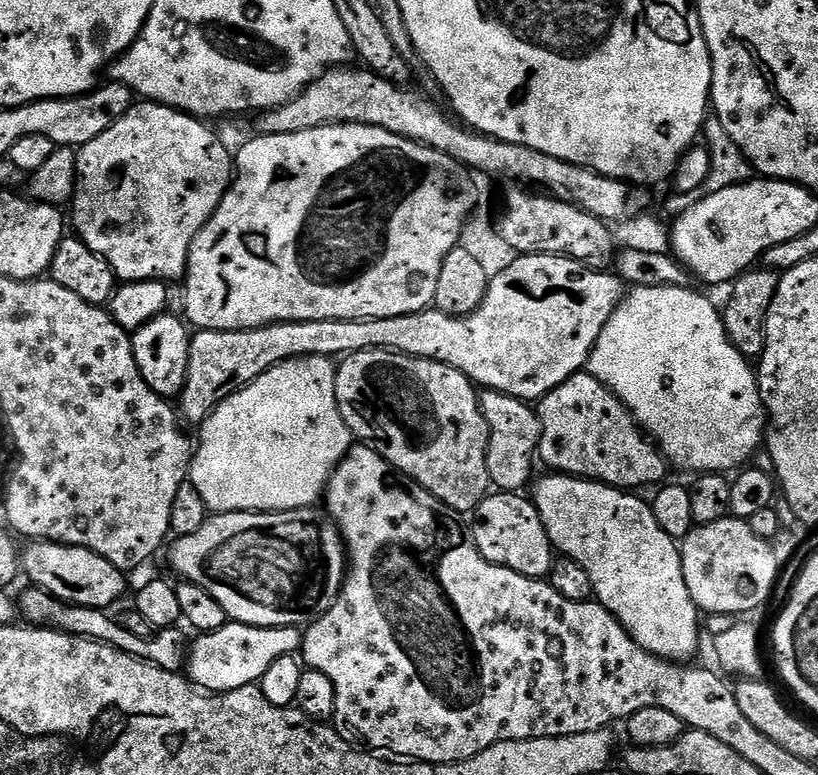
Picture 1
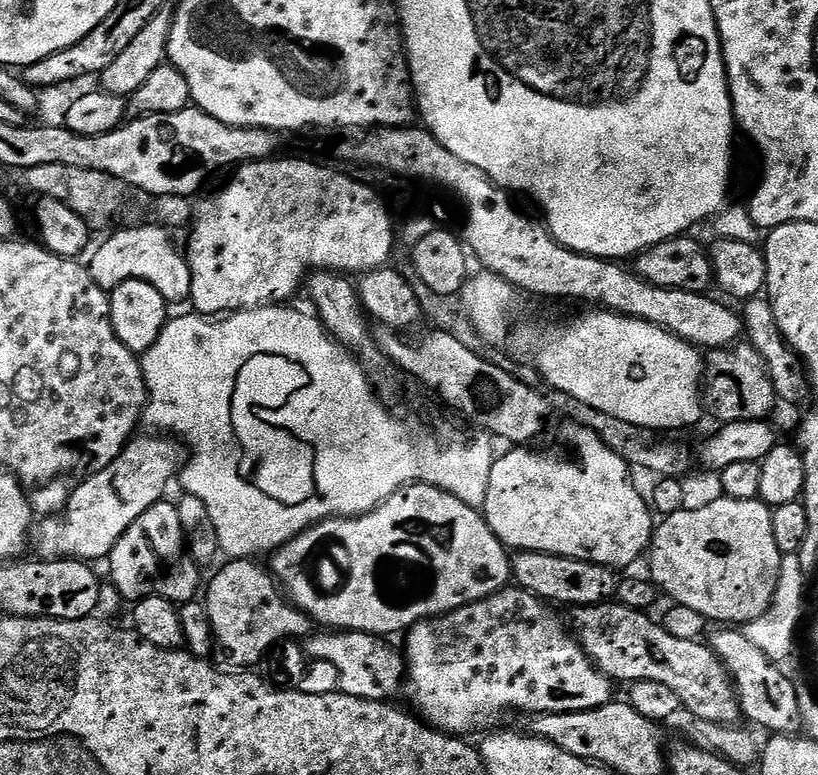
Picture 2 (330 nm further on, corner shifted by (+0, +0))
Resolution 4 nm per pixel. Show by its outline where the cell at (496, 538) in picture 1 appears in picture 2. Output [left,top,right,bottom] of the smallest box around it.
[511,551,618,608]

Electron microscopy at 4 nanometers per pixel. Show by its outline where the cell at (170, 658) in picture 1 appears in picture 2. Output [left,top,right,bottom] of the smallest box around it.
[206,558,314,670]

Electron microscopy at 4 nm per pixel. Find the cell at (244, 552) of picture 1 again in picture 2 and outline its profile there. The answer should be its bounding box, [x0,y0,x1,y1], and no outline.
[270,484,512,638]

